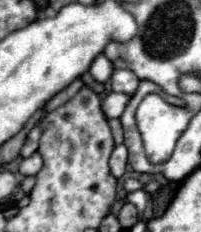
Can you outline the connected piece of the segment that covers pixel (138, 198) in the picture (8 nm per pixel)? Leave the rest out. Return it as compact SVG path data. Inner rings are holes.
M144 190L128 192L128 194L126 194L126 202L132 202L132 204L136 204L136 206L138 206L138 210L140 210L140 216L142 216L142 212L144 212L144 206L146 206L146 192L144 192Z

